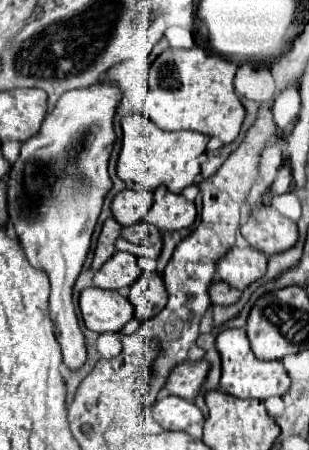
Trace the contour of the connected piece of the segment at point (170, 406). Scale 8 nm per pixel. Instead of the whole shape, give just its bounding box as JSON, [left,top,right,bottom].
[150,395,204,431]

